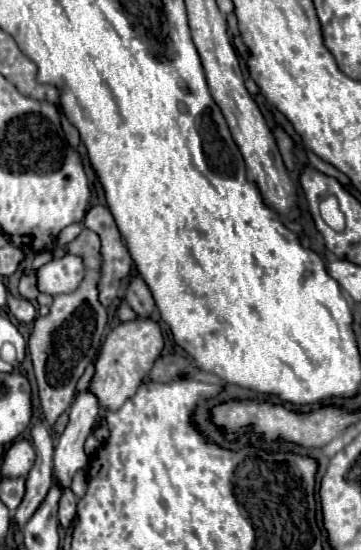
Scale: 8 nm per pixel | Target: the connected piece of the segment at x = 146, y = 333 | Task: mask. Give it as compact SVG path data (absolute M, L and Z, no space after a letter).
M135 317L133 321L119 323L111 329L95 363L95 375L89 385L89 389L97 395L101 409L119 409L129 397L135 395L137 387L161 355L163 345L161 327L151 317Z

